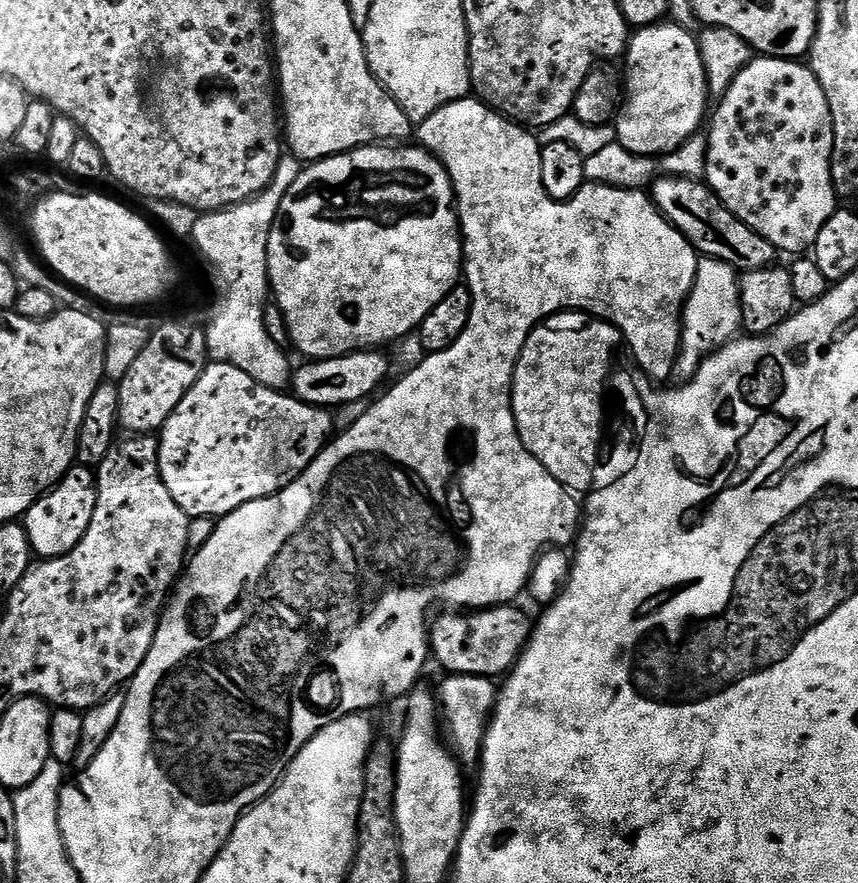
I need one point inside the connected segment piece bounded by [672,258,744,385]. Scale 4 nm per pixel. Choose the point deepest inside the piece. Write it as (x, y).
(712, 317)

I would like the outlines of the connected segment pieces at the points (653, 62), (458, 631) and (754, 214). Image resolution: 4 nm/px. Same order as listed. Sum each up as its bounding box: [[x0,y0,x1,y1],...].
[[614,22,710,158],[430,606,534,678],[703,56,838,254]]

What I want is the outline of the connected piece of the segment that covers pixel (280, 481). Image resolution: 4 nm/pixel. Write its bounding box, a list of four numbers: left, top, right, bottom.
[158,362,333,518]

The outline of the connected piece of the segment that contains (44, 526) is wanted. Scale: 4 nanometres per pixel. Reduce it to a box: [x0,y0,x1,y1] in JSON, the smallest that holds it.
[22,466,96,560]

